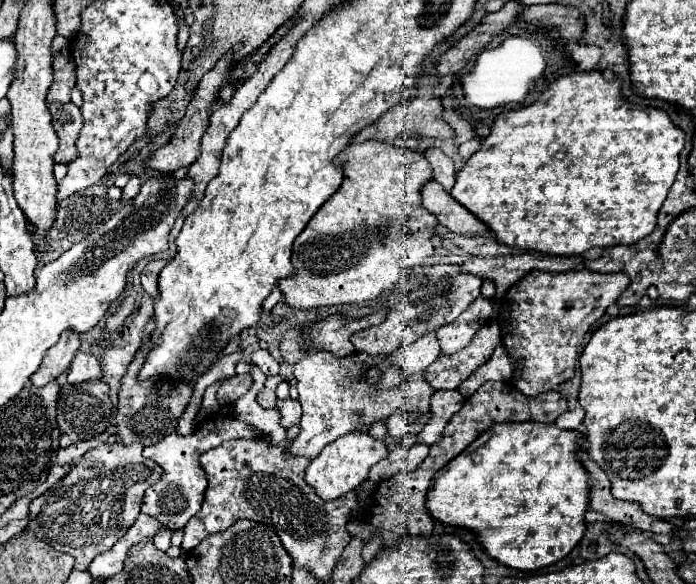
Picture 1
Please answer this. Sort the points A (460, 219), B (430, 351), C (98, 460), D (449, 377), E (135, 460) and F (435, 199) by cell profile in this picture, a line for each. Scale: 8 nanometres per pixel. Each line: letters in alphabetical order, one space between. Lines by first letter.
A F
B
C E
D

